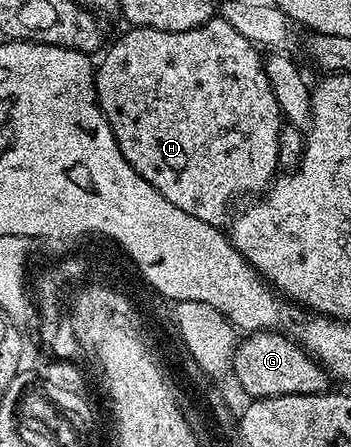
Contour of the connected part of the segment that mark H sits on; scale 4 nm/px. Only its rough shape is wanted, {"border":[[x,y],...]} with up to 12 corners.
{"border":[[214,16],[94,70],[122,156],[223,227],[277,177],[261,51]]}

